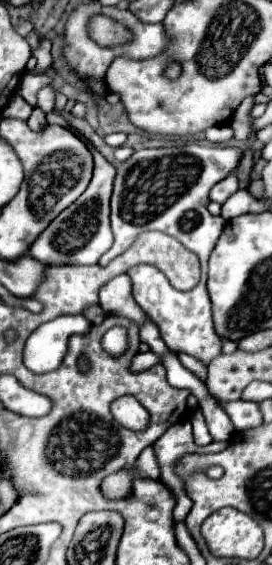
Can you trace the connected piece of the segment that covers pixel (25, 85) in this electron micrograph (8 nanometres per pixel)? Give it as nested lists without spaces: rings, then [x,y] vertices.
[[[24,73],[22,81],[20,81],[20,87],[18,87],[18,93],[32,105],[36,105],[36,91],[46,87],[50,83],[50,77],[40,73],[40,75],[32,75],[32,73]]]

